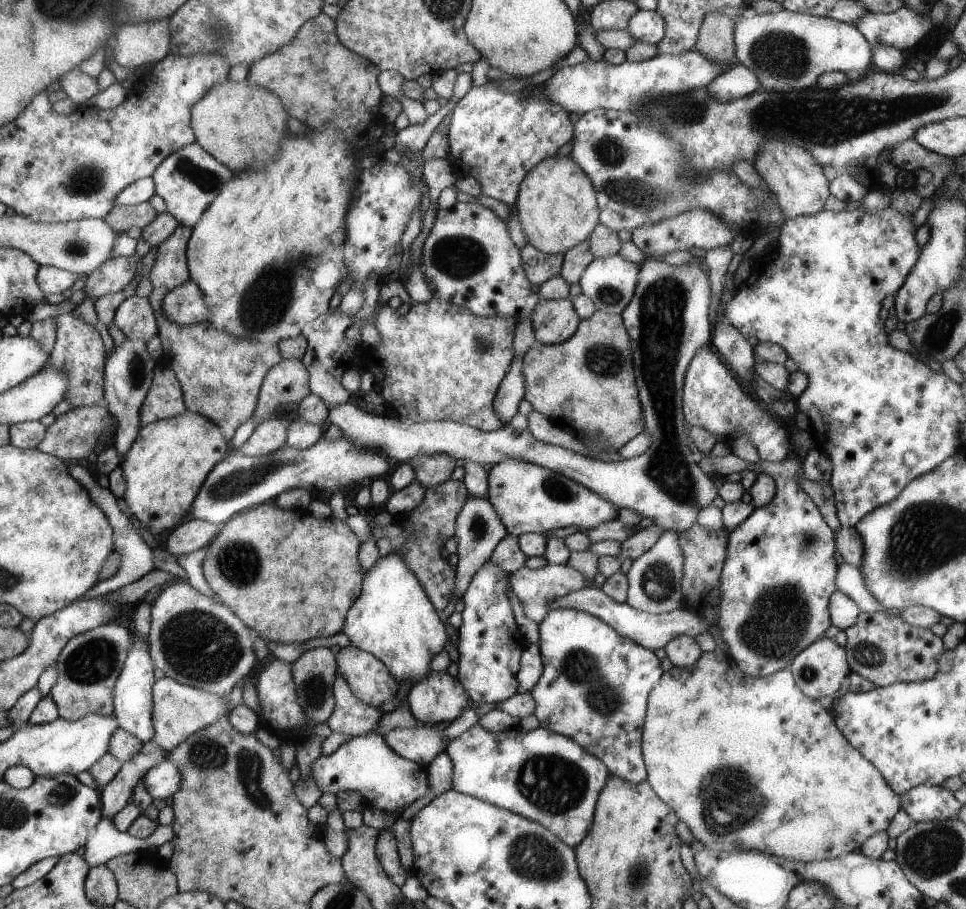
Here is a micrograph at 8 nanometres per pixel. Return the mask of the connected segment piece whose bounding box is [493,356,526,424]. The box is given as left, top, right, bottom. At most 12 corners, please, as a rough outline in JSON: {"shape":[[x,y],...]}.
{"shape":[[522,356],[498,386],[494,410],[503,424],[524,398]]}

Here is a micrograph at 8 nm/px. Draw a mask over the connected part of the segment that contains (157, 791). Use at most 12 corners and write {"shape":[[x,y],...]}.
{"shape":[[167,759],[142,776],[146,794],[159,800],[173,797],[181,780]]}

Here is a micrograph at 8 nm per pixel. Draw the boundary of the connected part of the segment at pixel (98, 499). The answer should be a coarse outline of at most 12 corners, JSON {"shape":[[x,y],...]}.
{"shape":[[69,465],[114,528],[115,576],[99,581],[83,598],[109,594],[154,569],[153,551],[114,492],[97,482],[92,467]]}

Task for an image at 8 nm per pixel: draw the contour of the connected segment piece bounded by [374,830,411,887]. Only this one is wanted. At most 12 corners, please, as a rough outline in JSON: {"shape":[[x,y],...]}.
{"shape":[[379,830],[374,853],[400,887],[411,870],[399,863],[391,830]]}

